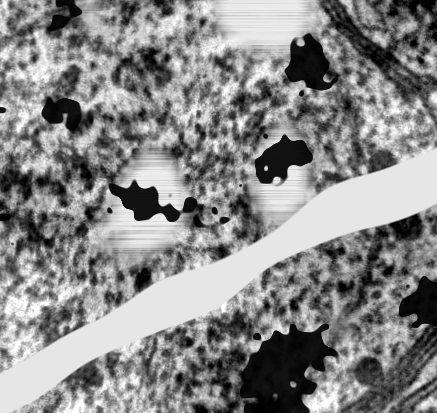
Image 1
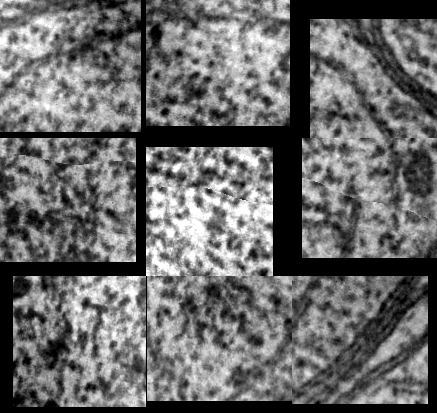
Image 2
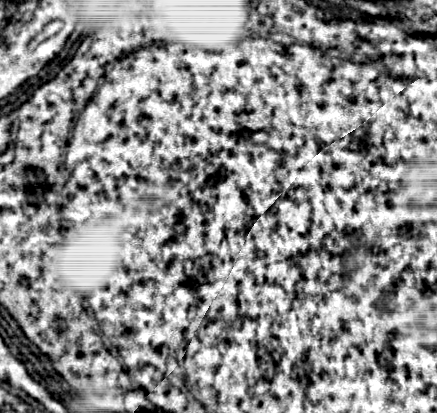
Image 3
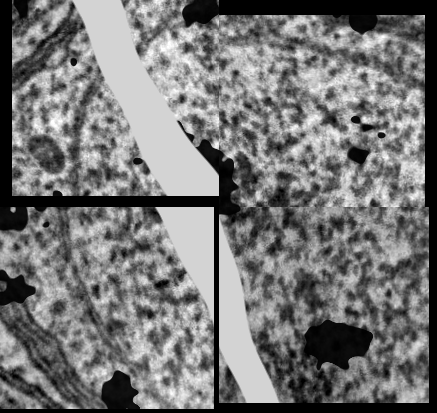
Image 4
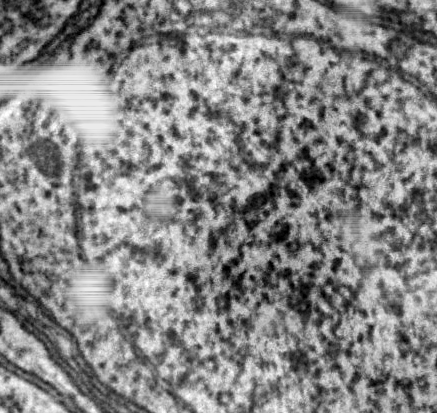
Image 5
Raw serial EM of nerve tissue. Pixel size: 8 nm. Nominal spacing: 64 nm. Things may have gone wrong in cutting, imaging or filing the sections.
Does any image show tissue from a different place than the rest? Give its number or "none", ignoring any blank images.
none

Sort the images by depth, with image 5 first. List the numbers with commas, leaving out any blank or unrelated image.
5, 4, 3, 2, 1

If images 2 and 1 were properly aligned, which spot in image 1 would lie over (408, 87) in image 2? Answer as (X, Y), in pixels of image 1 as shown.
(364, 44)

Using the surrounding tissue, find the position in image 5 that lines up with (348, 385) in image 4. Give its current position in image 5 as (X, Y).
(345, 400)

